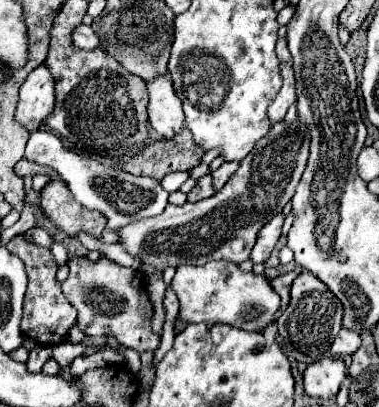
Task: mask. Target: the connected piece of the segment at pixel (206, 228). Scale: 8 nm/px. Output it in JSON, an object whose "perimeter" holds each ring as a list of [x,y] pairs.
{"perimeter":[[[295,119],[291,125],[287,125],[285,121],[275,123],[271,127],[271,131],[257,143],[257,147],[253,147],[253,151],[239,163],[237,173],[225,183],[225,187],[219,193],[211,195],[209,199],[201,199],[197,203],[185,203],[185,205],[179,205],[179,207],[169,203],[161,215],[151,217],[151,219],[143,219],[141,223],[131,223],[129,227],[123,227],[119,231],[121,245],[131,255],[139,257],[141,263],[147,263],[147,265],[157,269],[157,273],[147,277],[147,289],[151,293],[153,305],[163,303],[163,295],[159,295],[157,287],[159,287],[159,275],[167,267],[205,265],[205,263],[215,261],[215,259],[227,259],[227,261],[233,261],[233,263],[241,263],[245,259],[249,259],[249,253],[251,253],[251,249],[257,241],[257,233],[293,197],[295,187],[297,187],[297,183],[301,179],[301,173],[305,169],[307,157],[309,157],[309,131],[307,131],[307,127],[303,123],[299,123],[299,119]]]}

